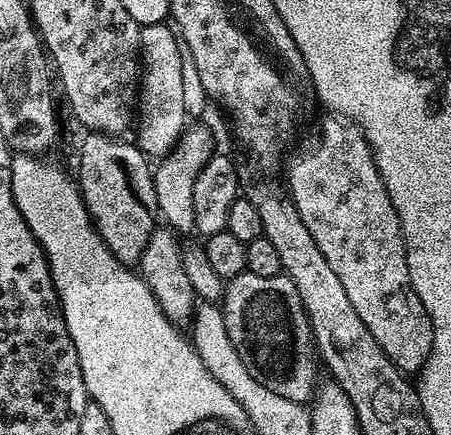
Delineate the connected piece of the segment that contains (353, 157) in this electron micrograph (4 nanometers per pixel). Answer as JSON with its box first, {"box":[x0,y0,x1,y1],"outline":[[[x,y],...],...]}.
{"box":[285,115,432,375],"outline":[[[326,115],[326,118],[322,121],[322,126],[318,129],[318,134],[311,141],[304,142],[287,159],[286,181],[285,184],[288,186],[291,199],[294,200],[296,211],[300,211],[300,219],[304,219],[304,227],[308,227],[312,239],[316,239],[316,247],[320,247],[324,259],[328,259],[328,267],[332,267],[332,271],[336,271],[340,284],[344,286],[344,291],[348,295],[348,300],[352,303],[352,307],[356,307],[356,315],[360,315],[361,321],[364,322],[364,327],[368,327],[368,331],[372,331],[372,339],[376,339],[376,343],[380,343],[384,355],[388,355],[388,359],[392,359],[395,367],[401,369],[407,375],[417,374],[432,351],[432,319],[428,319],[428,311],[424,311],[424,303],[420,303],[420,295],[416,295],[416,291],[412,287],[412,279],[408,279],[406,244],[400,227],[400,219],[396,215],[397,208],[392,203],[389,189],[384,187],[382,171],[376,167],[374,151],[371,149],[370,144],[367,143],[366,136],[357,125],[337,115]]]}

